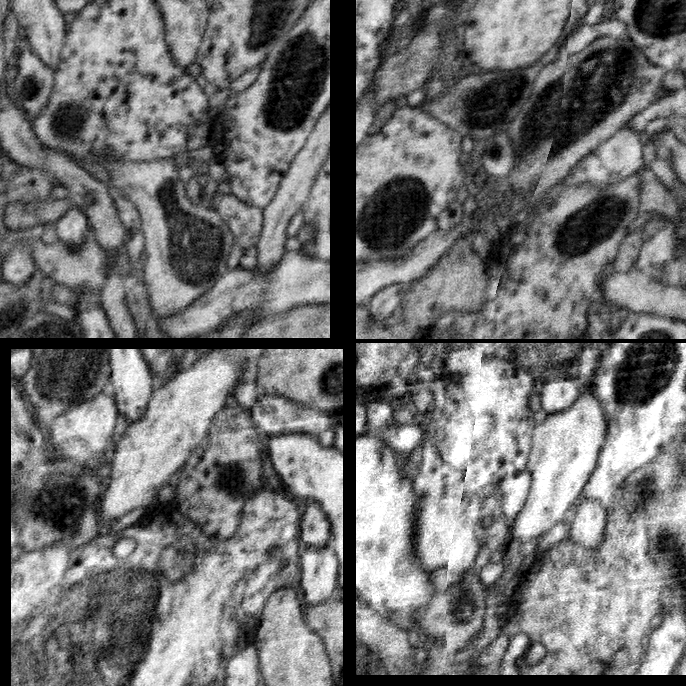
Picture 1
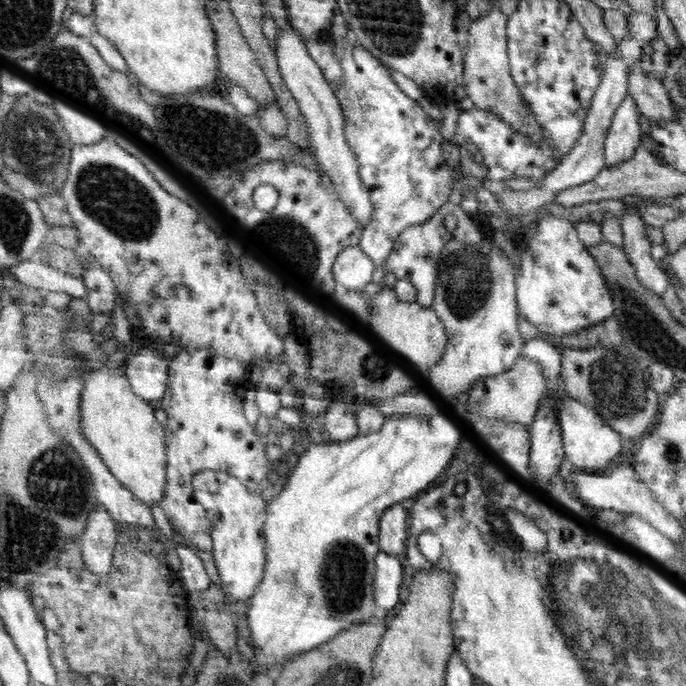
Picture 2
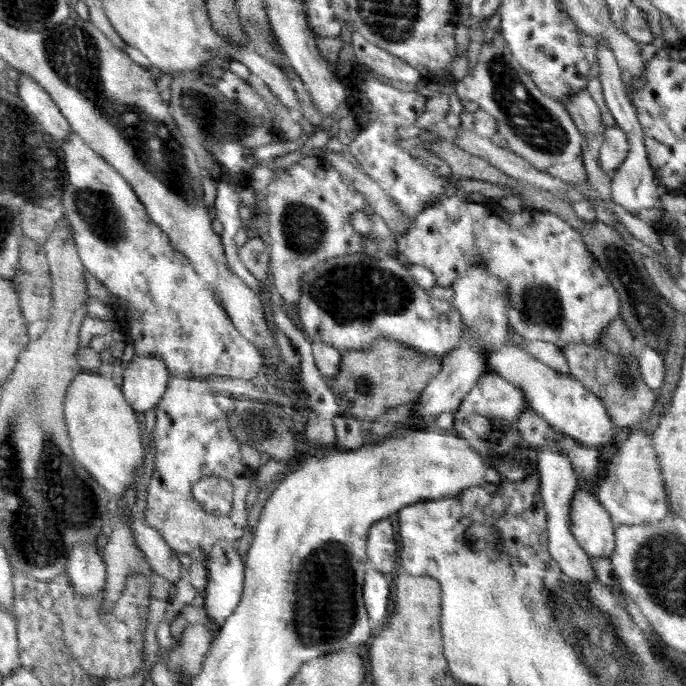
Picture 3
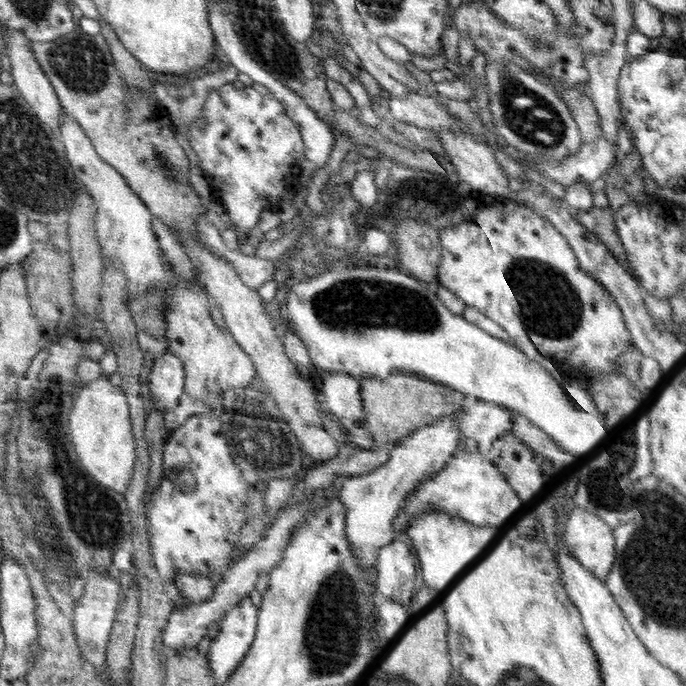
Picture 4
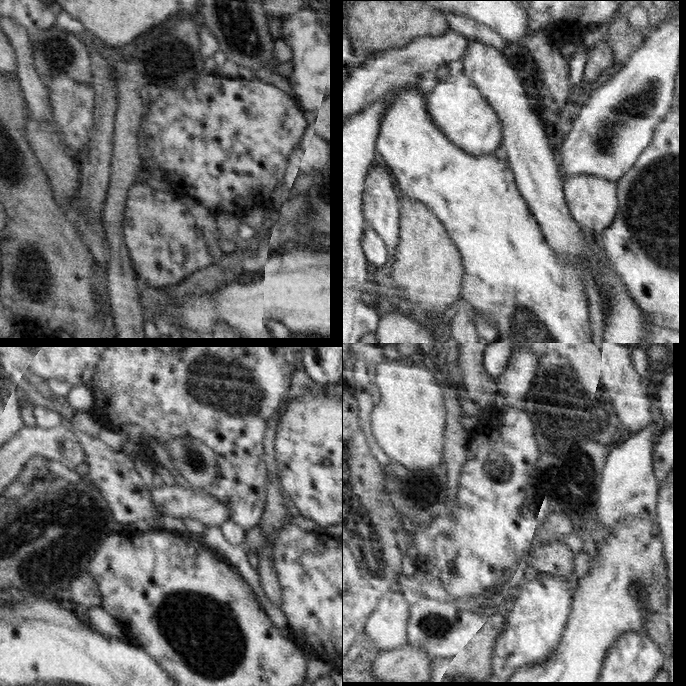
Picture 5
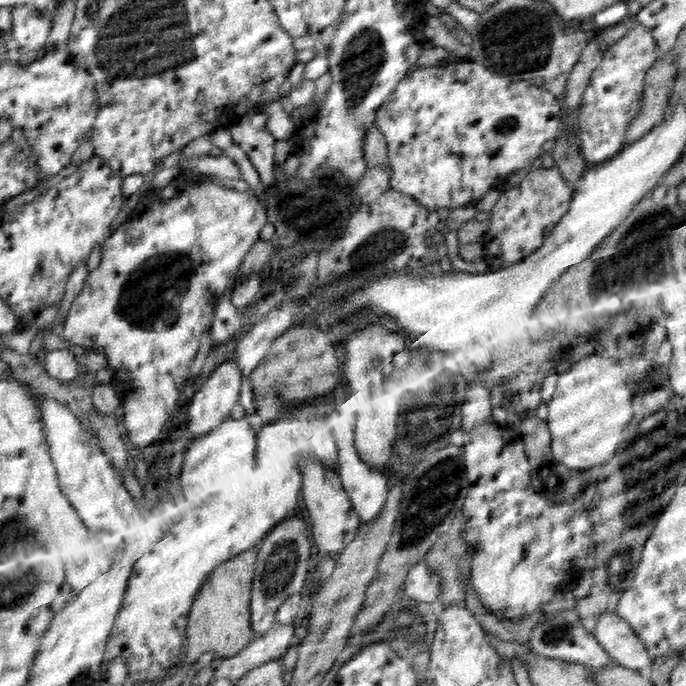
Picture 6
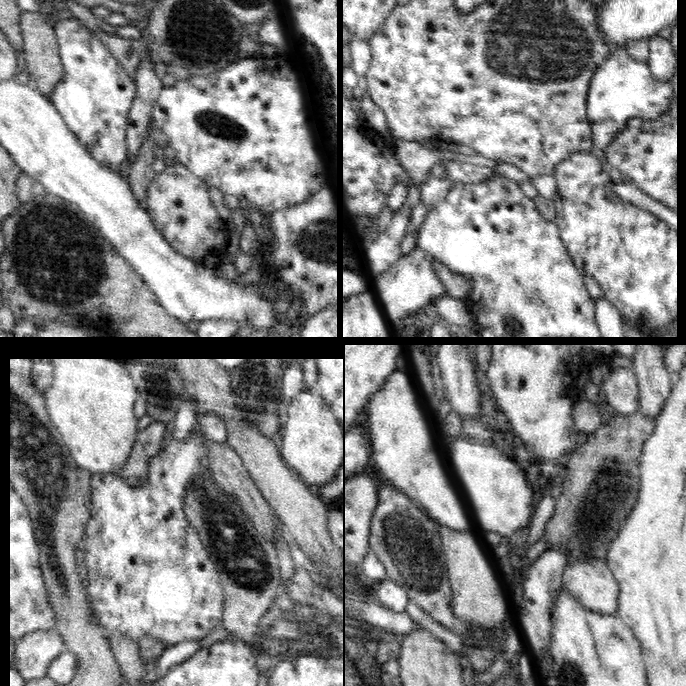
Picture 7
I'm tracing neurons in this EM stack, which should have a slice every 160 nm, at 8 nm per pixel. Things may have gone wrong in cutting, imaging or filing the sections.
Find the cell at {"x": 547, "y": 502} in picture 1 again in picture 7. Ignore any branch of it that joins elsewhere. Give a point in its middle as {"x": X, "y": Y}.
{"x": 92, "y": 400}

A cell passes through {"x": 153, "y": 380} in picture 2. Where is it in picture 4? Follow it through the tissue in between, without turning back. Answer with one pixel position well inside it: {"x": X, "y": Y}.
{"x": 167, "y": 379}

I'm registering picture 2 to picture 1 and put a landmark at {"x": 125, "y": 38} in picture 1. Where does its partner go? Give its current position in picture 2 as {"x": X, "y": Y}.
{"x": 544, "y": 60}

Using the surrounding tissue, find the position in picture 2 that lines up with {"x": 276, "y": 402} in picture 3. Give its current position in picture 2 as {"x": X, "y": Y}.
{"x": 285, "y": 391}

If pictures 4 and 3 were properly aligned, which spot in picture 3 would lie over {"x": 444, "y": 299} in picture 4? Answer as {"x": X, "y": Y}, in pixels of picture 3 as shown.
{"x": 426, "y": 277}

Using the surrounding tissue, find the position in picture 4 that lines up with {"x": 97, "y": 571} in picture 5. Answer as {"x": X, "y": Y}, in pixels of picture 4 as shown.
{"x": 455, "y": 257}

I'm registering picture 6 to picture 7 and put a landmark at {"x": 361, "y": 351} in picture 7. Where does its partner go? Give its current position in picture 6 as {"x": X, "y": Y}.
{"x": 360, "y": 347}

